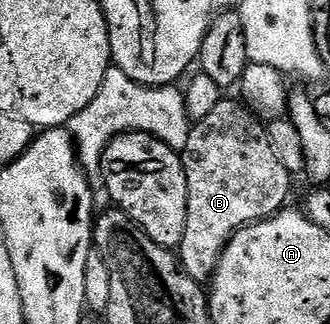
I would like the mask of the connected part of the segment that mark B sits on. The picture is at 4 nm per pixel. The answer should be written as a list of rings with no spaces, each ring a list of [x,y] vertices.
[[[222,98],[211,114],[190,127],[187,146],[180,157],[187,174],[187,230],[183,230],[179,259],[183,271],[195,283],[204,285],[212,281],[221,251],[240,228],[267,220],[286,207],[291,174],[287,166],[279,162],[279,154],[275,154],[268,127],[245,104],[229,98]]]

